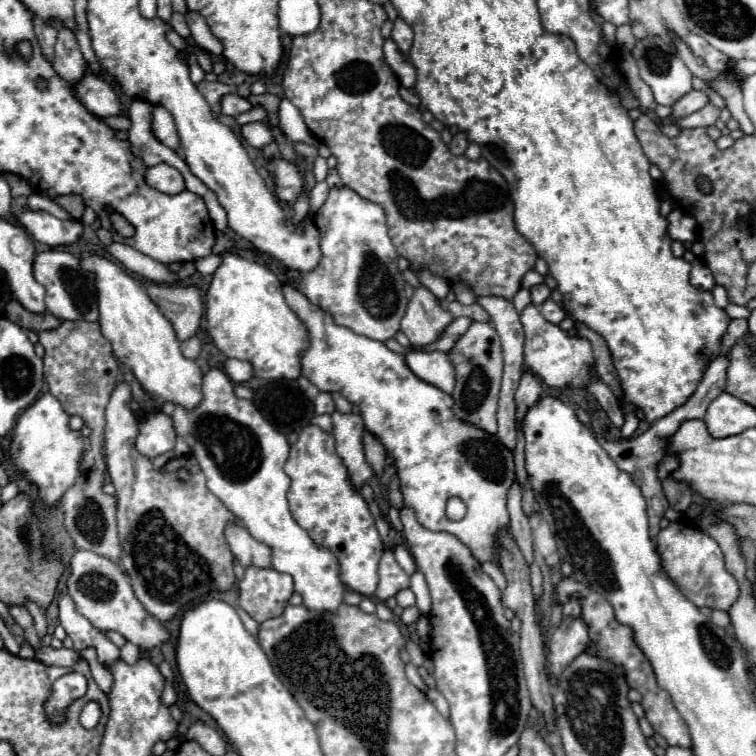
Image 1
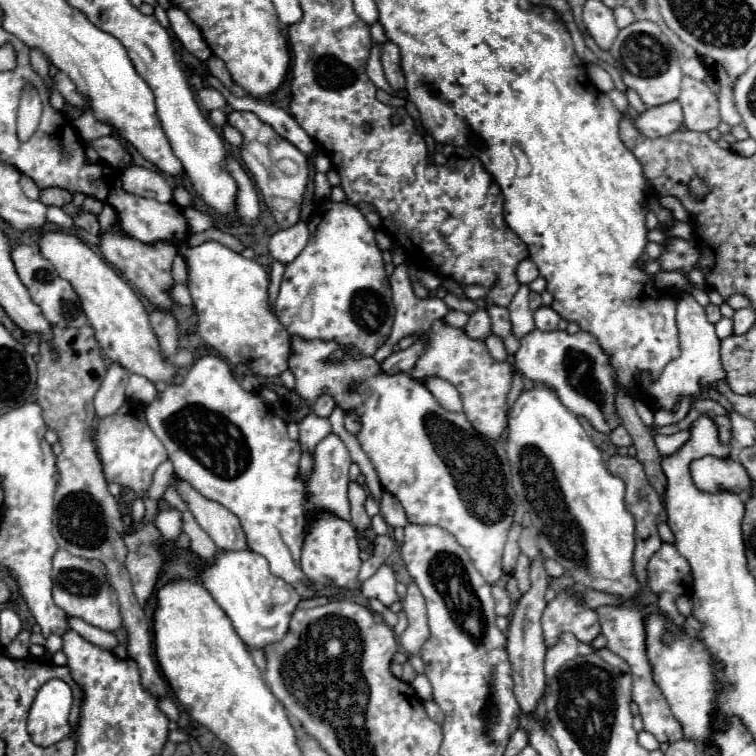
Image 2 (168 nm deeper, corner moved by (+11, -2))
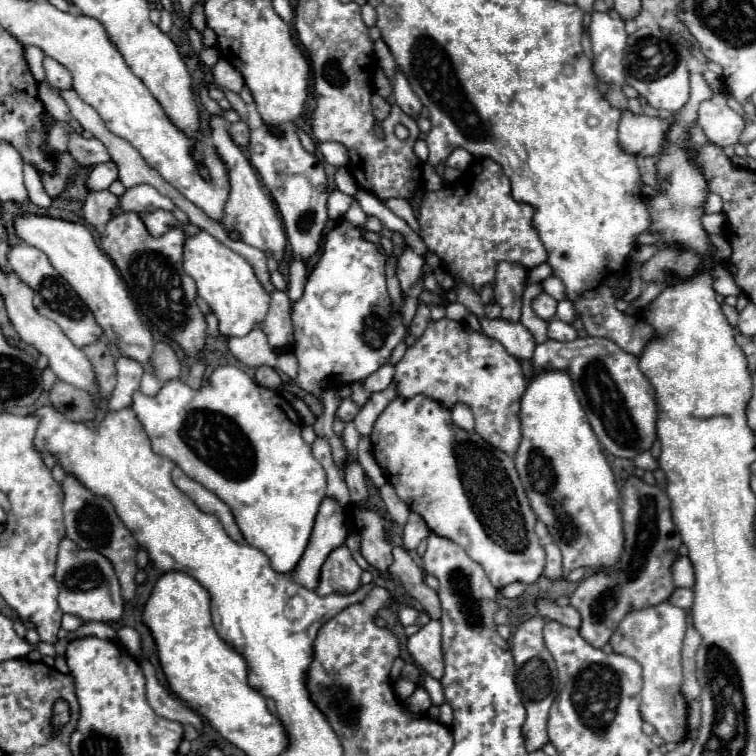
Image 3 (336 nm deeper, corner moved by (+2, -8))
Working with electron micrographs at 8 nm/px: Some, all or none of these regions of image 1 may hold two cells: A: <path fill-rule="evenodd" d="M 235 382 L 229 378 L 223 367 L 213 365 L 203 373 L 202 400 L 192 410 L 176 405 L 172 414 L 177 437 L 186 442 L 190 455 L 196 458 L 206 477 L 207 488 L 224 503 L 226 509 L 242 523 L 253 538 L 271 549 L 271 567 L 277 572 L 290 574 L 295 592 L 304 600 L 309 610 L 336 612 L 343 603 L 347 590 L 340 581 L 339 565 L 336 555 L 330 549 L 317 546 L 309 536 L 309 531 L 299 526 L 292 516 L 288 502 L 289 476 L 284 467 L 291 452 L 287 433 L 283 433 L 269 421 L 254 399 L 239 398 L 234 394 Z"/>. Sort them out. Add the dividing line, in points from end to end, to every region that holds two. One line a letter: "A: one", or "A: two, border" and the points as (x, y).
A: one

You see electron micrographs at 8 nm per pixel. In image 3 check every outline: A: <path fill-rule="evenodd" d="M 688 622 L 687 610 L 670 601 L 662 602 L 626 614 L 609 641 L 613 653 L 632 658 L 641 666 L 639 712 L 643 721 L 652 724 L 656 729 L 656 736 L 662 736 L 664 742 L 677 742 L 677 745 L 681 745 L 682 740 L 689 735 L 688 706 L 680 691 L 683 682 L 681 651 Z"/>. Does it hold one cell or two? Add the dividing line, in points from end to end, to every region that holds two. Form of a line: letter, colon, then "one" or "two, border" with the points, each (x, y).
A: one

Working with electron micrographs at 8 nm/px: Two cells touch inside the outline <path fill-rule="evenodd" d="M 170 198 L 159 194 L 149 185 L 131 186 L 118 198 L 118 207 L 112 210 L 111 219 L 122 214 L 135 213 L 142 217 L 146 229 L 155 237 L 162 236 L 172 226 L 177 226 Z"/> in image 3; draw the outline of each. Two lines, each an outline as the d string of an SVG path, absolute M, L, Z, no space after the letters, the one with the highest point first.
M149 185L131 186L118 198L118 207L112 210L111 219L122 214L139 215L154 213L156 210L173 211L175 204L170 198L159 194L158 190Z
M159 209L154 213L143 214L141 217L146 225L146 229L155 237L162 236L170 227L177 226L173 211Z

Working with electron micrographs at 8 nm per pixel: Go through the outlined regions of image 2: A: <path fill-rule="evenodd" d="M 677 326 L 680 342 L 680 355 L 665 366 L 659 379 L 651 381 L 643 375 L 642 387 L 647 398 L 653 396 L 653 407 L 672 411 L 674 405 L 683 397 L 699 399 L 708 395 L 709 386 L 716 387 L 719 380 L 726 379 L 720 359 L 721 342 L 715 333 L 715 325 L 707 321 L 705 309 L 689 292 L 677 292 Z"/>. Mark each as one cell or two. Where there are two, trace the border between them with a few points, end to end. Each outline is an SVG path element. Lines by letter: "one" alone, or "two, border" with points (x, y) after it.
A: one

